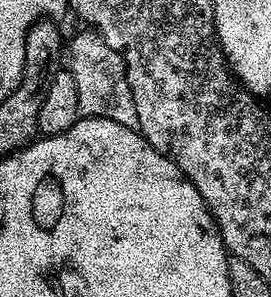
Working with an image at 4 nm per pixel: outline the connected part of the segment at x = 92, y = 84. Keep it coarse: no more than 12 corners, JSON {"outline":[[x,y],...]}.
{"outline":[[82,38],[69,69],[82,117],[131,129],[139,117],[124,58]]}

